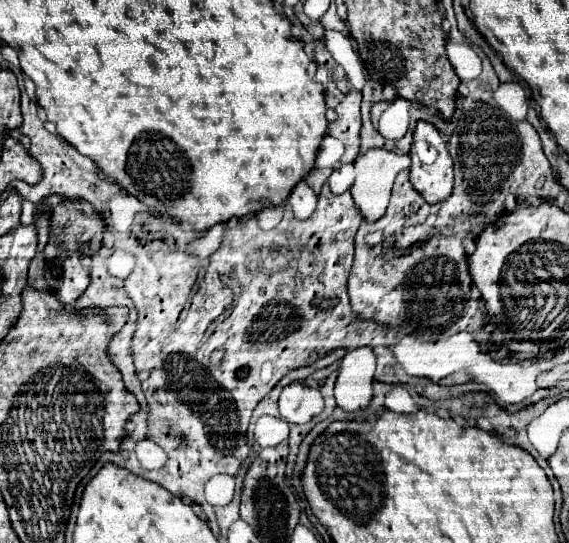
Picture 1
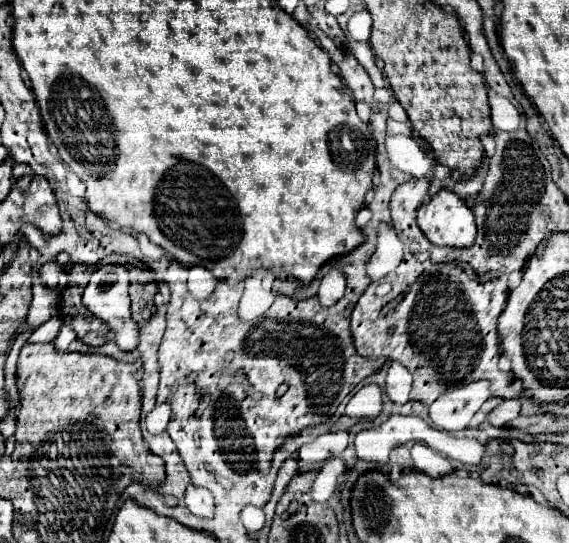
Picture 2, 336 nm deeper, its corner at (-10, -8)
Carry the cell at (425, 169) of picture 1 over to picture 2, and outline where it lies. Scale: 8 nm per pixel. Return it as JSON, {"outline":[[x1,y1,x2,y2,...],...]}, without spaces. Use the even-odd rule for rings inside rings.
{"outline":[[439,191,417,213,417,225,437,247,471,247,475,243,475,217,453,191]]}

